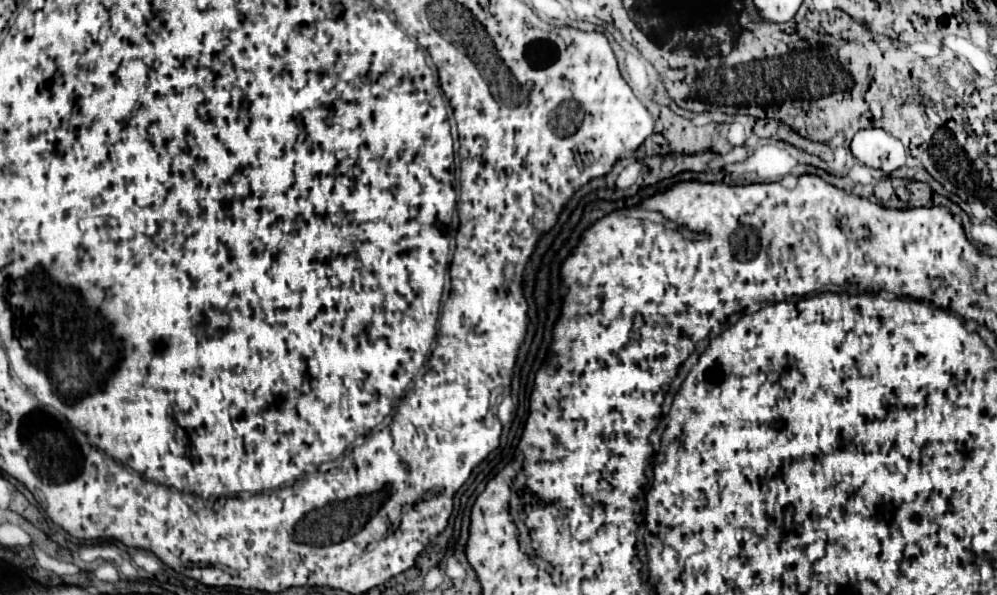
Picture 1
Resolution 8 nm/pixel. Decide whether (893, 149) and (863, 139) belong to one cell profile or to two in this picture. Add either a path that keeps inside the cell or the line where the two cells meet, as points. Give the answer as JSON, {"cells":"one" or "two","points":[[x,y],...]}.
{"cells":"one","points":[[879,139]]}

